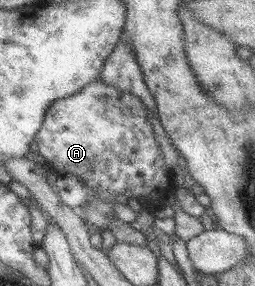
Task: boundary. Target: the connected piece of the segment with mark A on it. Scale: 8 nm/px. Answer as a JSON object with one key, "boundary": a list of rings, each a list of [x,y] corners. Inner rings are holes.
{"boundary":[[[96,81],[85,85],[82,89],[79,89],[74,95],[66,96],[63,98],[58,98],[53,104],[50,104],[50,107],[46,110],[46,119],[43,121],[42,129],[38,131],[36,135],[35,142],[38,144],[38,154],[47,161],[50,168],[53,169],[53,172],[74,175],[80,179],[80,183],[88,189],[94,191],[94,196],[86,202],[86,205],[82,205],[79,210],[83,210],[82,219],[86,223],[90,223],[90,226],[93,230],[104,230],[107,229],[107,225],[115,217],[114,210],[112,209],[112,203],[116,202],[116,195],[126,195],[128,199],[133,198],[137,199],[143,206],[148,207],[150,210],[153,210],[151,205],[156,205],[162,197],[166,197],[166,193],[170,191],[170,187],[174,188],[172,185],[172,173],[166,169],[166,162],[164,162],[164,156],[162,156],[162,150],[158,146],[158,139],[154,136],[154,128],[150,126],[148,122],[148,107],[143,103],[143,101],[133,93],[124,93],[103,81]]]}

